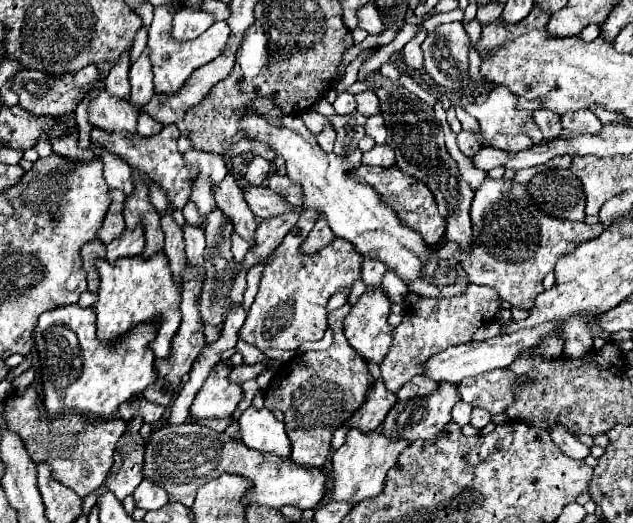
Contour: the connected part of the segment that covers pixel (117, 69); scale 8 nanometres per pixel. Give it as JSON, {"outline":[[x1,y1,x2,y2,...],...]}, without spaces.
{"outline":[[129,52,121,54,119,62,109,70,109,76,105,80,105,92,109,92,109,96,115,96,115,98,129,98,129,80,127,80,127,74,129,74]]}

